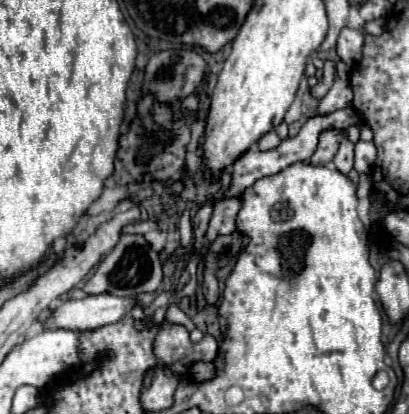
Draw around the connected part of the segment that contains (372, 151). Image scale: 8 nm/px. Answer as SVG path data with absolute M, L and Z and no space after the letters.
M358 140L354 146L354 170L358 174L370 172L374 160L376 160L376 146L372 142Z

